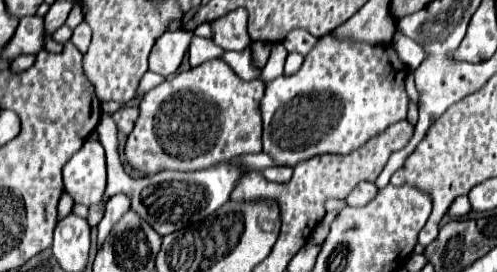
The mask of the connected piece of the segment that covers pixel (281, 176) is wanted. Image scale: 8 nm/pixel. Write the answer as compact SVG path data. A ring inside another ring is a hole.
M269 167L269 169L263 169L263 177L267 181L273 181L273 183L285 183L287 179L291 179L291 175L293 175L291 167Z

